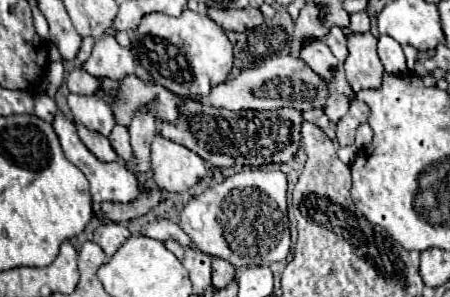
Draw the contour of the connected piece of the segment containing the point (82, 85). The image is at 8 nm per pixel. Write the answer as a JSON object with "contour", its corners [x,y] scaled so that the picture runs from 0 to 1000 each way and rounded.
{"contour":[[[182,229],[160,236],[160,242],[151,249],[147,276],[151,276],[151,296],[156,296],[160,310],[173,310],[173,316],[200,316],[200,310],[213,310],[213,303],[222,296],[218,263],[200,256],[196,242],[182,242]]]}

